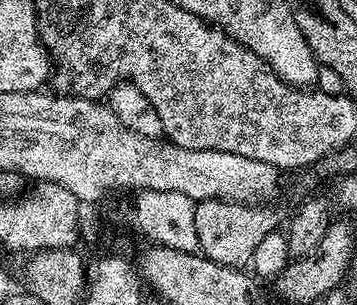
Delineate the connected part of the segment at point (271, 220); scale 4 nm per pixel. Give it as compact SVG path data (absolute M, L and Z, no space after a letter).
M199 201L195 204L196 235L201 256L227 265L229 269L245 270L256 255L256 247L264 237L279 228L278 213L274 207L247 207L228 201Z

